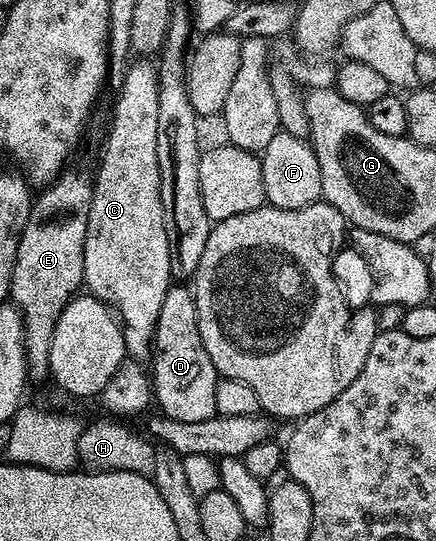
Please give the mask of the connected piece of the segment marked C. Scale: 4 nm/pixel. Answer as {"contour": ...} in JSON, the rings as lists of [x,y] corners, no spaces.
{"contour":[[[150,59],[131,60],[122,74],[120,88],[122,94],[114,105],[110,134],[102,145],[102,162],[98,173],[93,174],[94,194],[84,239],[82,280],[89,296],[100,299],[116,314],[122,326],[127,358],[142,363],[151,356],[160,307],[164,307],[164,295],[168,295],[172,284],[168,231],[164,223],[164,203],[160,199],[160,163],[156,159],[156,115],[160,115],[157,64]]]}

